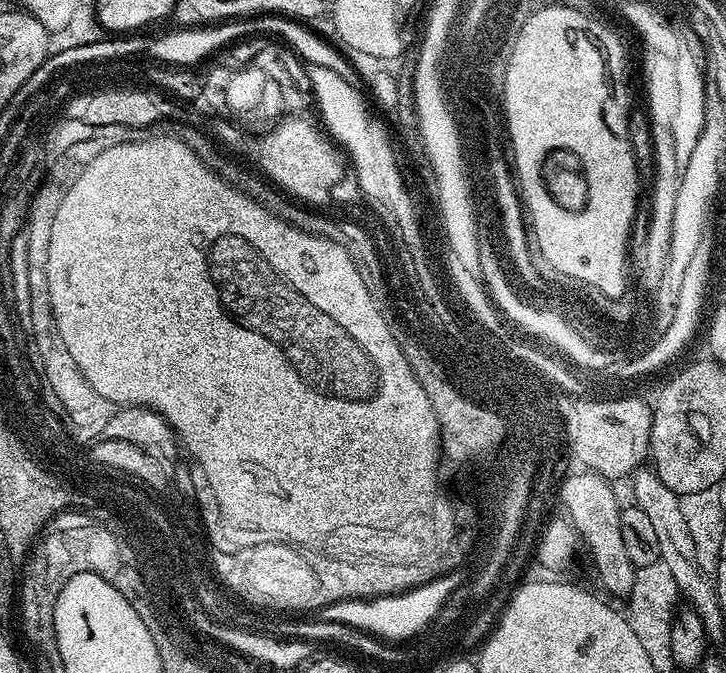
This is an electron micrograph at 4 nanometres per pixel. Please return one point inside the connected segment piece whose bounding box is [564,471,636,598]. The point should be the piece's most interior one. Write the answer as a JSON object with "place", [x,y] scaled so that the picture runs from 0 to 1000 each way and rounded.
{"place":[818,756]}

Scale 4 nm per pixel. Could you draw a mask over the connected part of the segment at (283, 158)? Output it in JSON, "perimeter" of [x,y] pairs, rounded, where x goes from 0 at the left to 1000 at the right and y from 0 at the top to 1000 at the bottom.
{"perimeter":[[[408,178],[391,184],[390,189],[380,184],[369,192],[375,204],[368,211],[368,238],[355,248],[357,254],[402,297],[424,306],[450,305],[456,299],[460,275],[477,254],[475,233],[457,204],[435,181],[428,186]]]}

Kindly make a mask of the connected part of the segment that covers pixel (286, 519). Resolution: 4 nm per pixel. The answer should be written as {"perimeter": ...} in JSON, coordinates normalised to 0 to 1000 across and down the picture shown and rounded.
{"perimeter":[[[241,201],[215,202],[211,208],[194,205],[180,208],[172,214],[154,217],[152,223],[142,223],[135,235],[129,235],[113,262],[96,278],[85,306],[80,311],[79,322],[69,352],[67,383],[63,394],[63,413],[67,416],[67,431],[63,444],[73,458],[74,478],[79,481],[80,496],[84,499],[85,516],[107,538],[107,550],[129,574],[129,579],[138,588],[139,596],[149,594],[158,603],[186,603],[204,606],[225,618],[233,634],[241,643],[241,652],[266,679],[269,689],[284,698],[284,710],[289,716],[289,731],[303,737],[303,755],[309,755],[309,767],[325,779],[325,785],[336,785],[342,790],[342,802],[357,802],[360,807],[386,807],[388,802],[430,802],[430,796],[441,796],[441,790],[452,790],[452,785],[463,785],[463,779],[540,779],[540,773],[551,773],[556,761],[567,761],[569,752],[581,747],[587,740],[592,722],[603,718],[601,694],[609,689],[609,667],[606,657],[605,630],[601,626],[598,609],[594,606],[594,594],[572,560],[565,538],[550,517],[544,505],[544,496],[539,480],[532,474],[530,465],[521,467],[507,440],[503,438],[501,423],[496,412],[485,400],[474,374],[461,364],[449,363],[444,357],[433,357],[430,352],[415,351],[410,345],[393,339],[390,333],[380,330],[377,318],[369,316],[355,300],[346,297],[339,288],[331,285],[324,276],[313,273],[309,266],[299,262],[270,233],[267,223],[253,215]]]}

